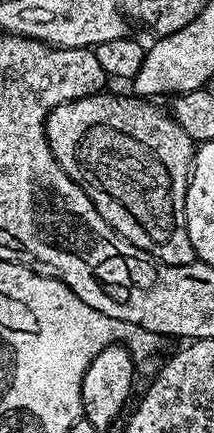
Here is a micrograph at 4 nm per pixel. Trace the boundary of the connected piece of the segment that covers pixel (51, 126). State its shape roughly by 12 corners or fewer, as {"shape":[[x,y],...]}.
{"shape":[[143,97],[47,115],[61,169],[154,262],[196,262],[196,144]]}

